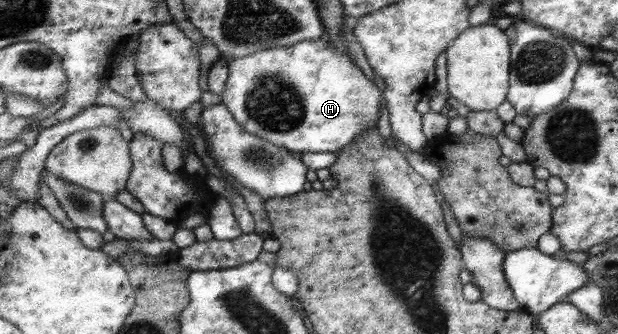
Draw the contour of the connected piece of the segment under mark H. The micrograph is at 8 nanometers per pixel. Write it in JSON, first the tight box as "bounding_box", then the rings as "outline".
{"bounding_box":[220,38,379,154],"outline":[[[325,38],[309,39],[291,46],[268,48],[244,56],[225,60],[228,77],[220,103],[234,116],[243,130],[265,141],[287,149],[291,154],[303,152],[331,152],[345,148],[359,140],[377,120],[379,90],[363,76],[357,66],[349,62],[341,52],[330,47]]]}

